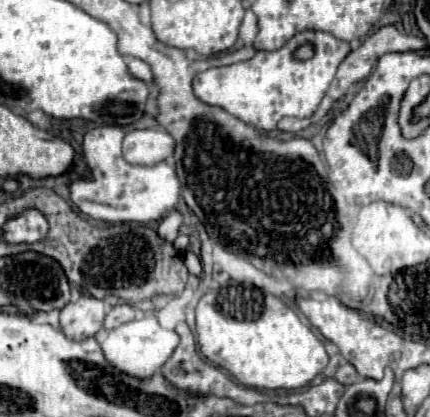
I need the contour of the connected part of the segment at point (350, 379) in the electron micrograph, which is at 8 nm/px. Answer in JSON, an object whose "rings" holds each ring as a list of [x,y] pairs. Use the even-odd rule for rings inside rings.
{"rings":[[[343,363],[343,365],[337,369],[335,379],[337,379],[339,383],[343,383],[343,385],[351,385],[351,383],[357,383],[361,377],[359,377],[359,373],[355,371],[355,367],[353,367],[351,363]]]}

